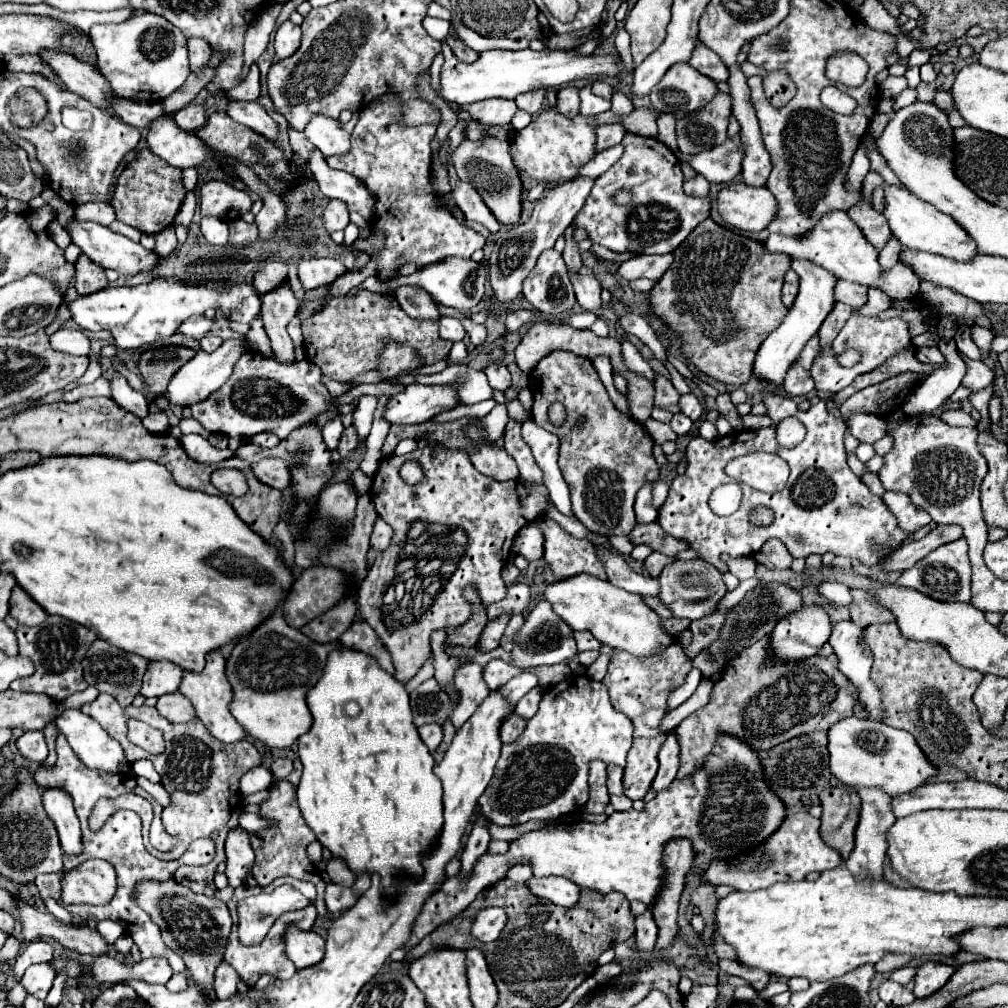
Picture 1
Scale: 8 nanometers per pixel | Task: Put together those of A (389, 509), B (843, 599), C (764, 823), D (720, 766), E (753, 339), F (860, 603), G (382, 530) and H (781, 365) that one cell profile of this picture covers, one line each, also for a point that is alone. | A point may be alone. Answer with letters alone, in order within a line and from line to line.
A
B
C D
E
F
G
H

